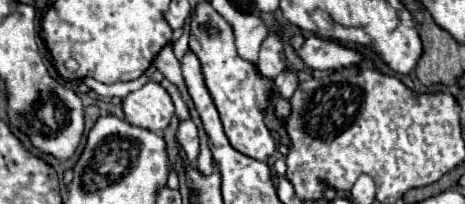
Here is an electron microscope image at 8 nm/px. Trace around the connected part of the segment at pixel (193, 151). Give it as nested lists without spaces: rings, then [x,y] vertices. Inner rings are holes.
[[[185,119],[177,127],[177,143],[185,151],[187,159],[197,159],[199,155],[199,139],[197,139],[197,127],[191,119]]]

